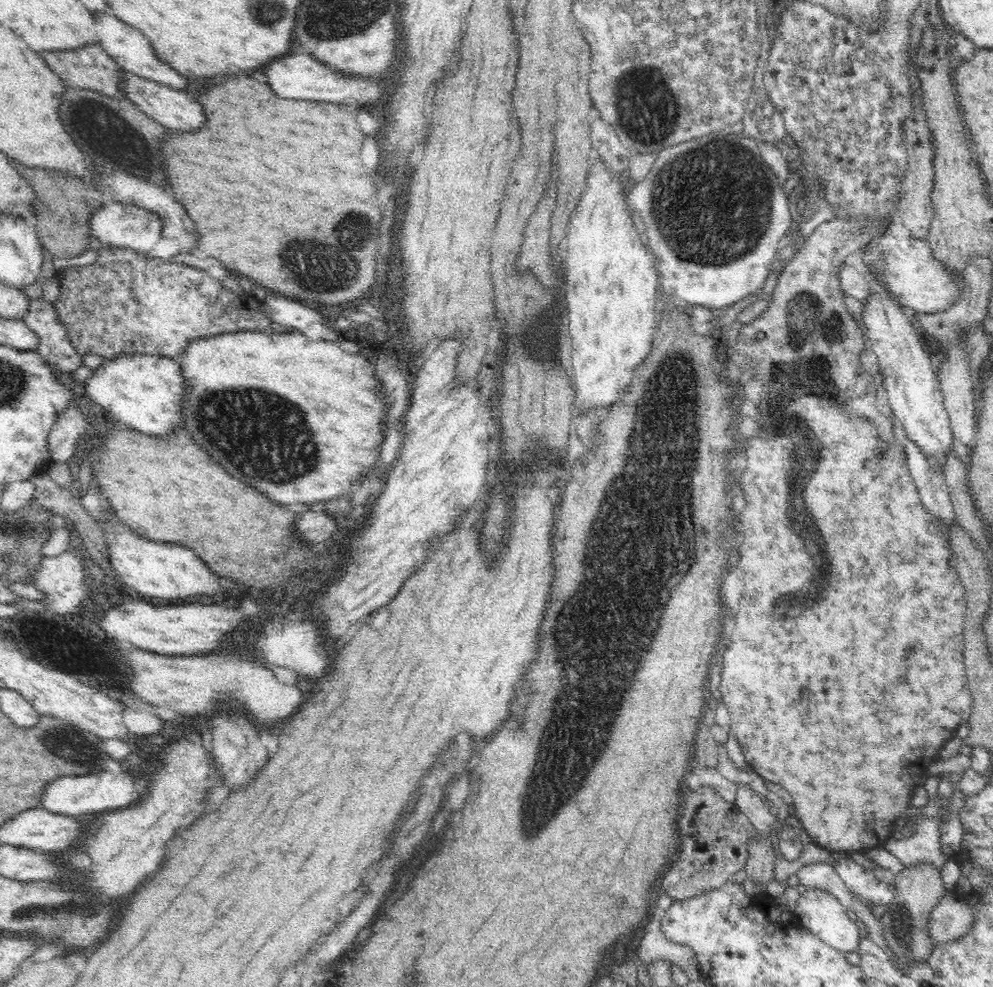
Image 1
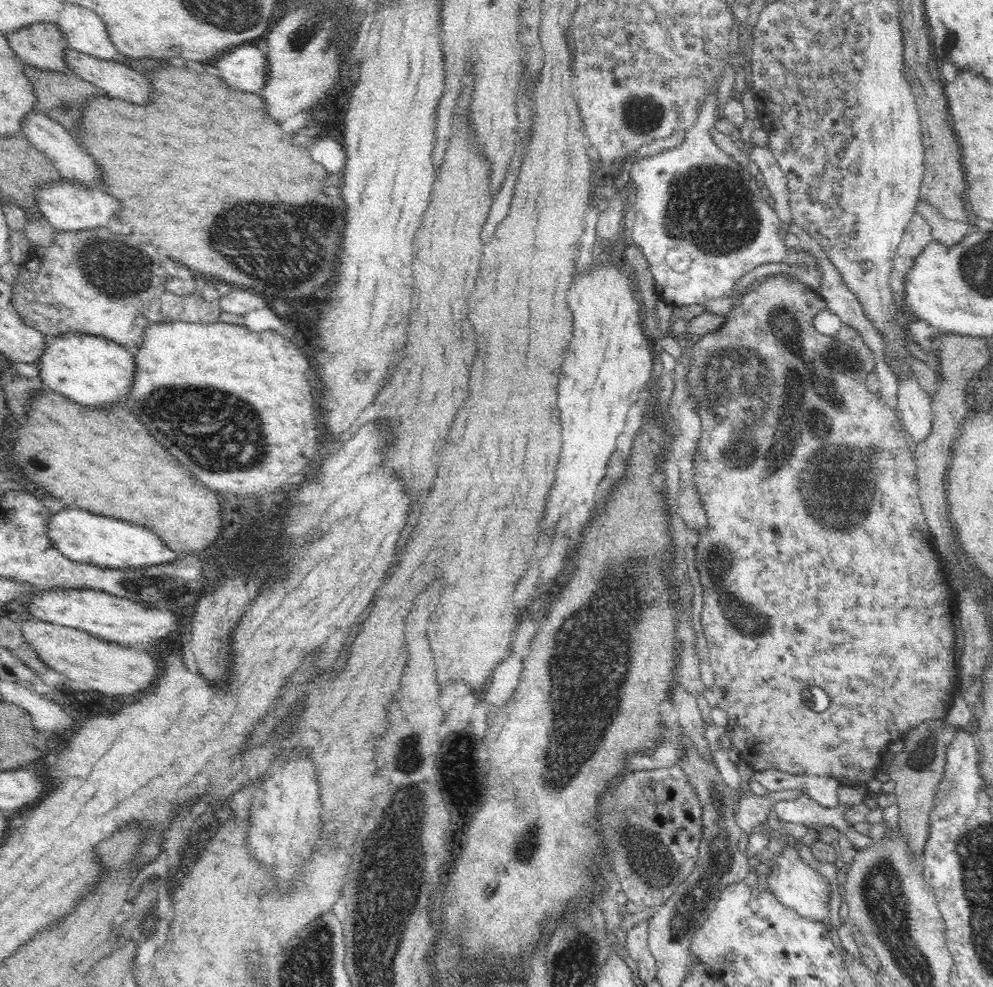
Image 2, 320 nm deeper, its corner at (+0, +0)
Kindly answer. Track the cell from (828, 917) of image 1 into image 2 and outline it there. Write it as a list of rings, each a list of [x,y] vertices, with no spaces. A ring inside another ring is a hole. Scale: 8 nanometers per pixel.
[[[794,845],[791,847],[784,846],[780,855],[774,857],[772,862],[776,862],[776,864],[767,874],[767,881],[762,887],[770,890],[782,904],[788,908],[793,908],[800,916],[820,923],[829,922],[830,911],[828,906],[831,887],[826,877],[806,864]]]

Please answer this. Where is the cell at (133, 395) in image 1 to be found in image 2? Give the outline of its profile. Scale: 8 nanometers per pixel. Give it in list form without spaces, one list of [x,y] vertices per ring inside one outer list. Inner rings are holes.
[[[80,332],[60,333],[46,338],[44,352],[37,358],[39,378],[50,391],[89,407],[106,409],[122,402],[132,386],[136,356],[117,342]]]

